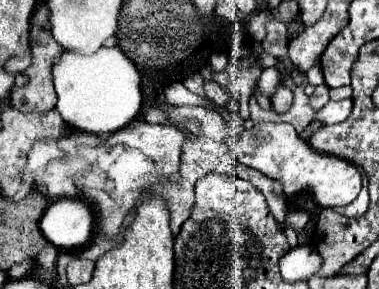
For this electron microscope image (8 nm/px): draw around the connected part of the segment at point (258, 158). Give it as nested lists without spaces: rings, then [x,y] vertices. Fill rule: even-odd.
[[[256,123],[242,133],[240,141],[226,139],[226,145],[232,157],[242,165],[256,169],[270,179],[280,179],[286,197],[308,191],[320,207],[342,207],[352,203],[362,189],[362,175],[356,165],[334,155],[318,153],[296,133],[290,123]]]

